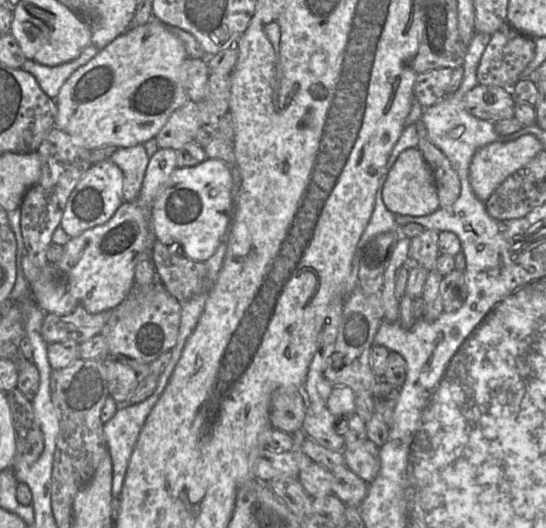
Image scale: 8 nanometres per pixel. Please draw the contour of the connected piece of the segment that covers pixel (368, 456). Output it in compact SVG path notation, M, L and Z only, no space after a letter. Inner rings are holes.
M368 438L361 445L344 447L346 466L370 484L380 471L379 449Z

